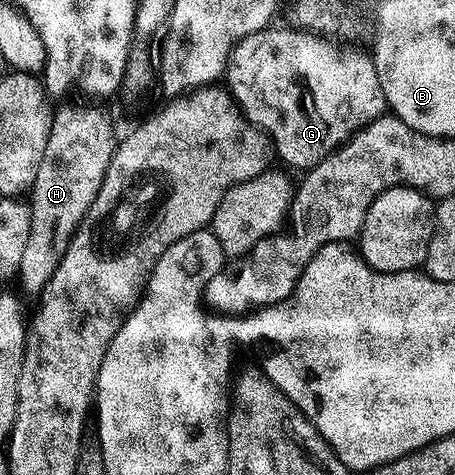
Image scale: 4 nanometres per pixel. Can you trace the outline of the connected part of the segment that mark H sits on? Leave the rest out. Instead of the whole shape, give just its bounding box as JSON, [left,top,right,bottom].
[18,108,118,293]

